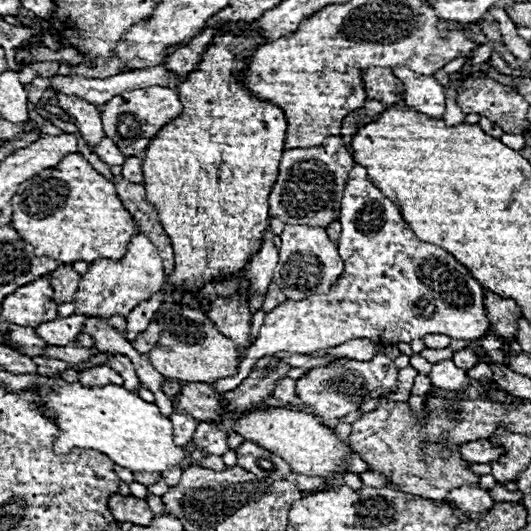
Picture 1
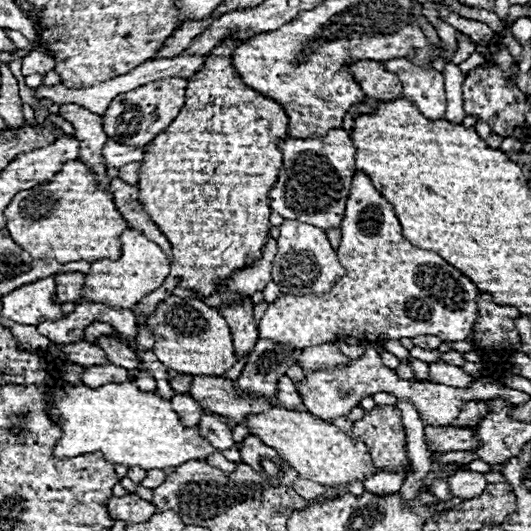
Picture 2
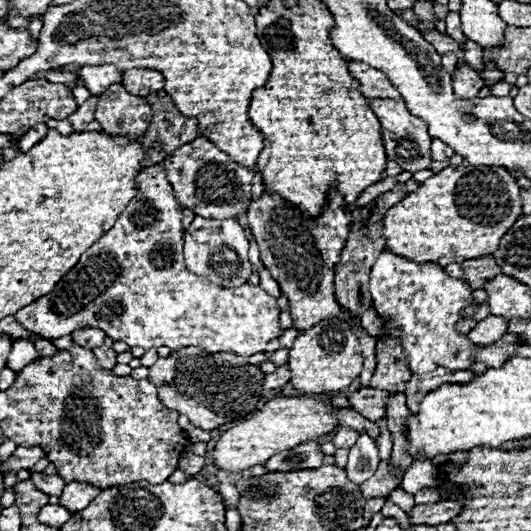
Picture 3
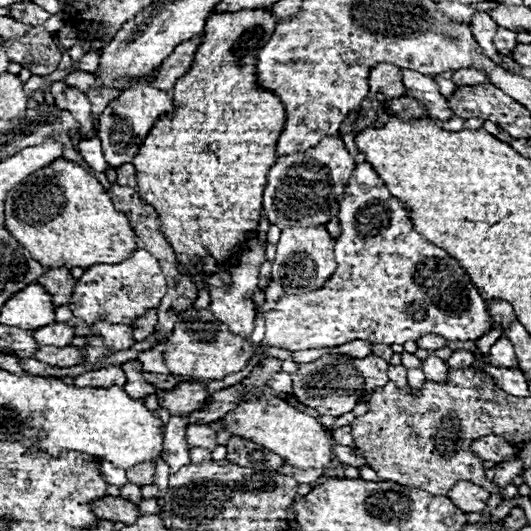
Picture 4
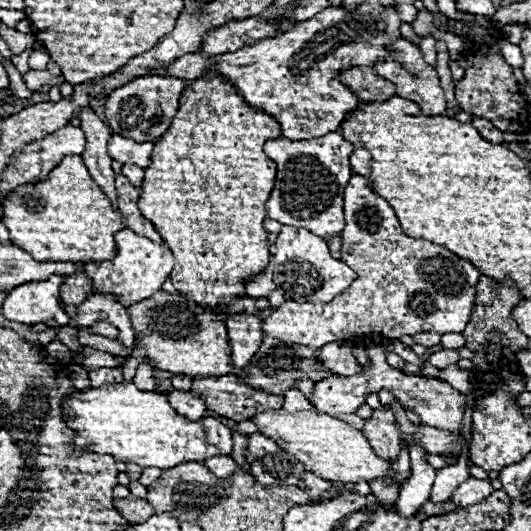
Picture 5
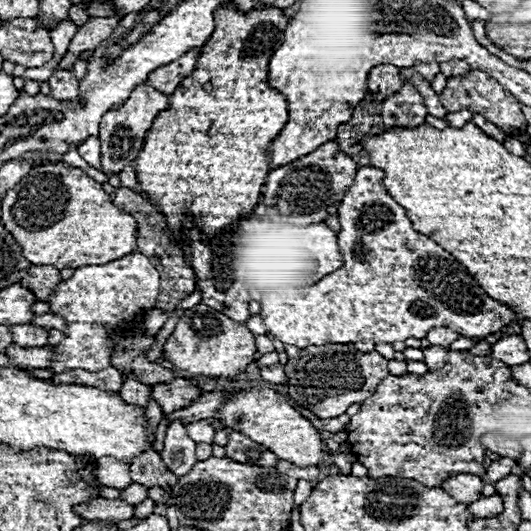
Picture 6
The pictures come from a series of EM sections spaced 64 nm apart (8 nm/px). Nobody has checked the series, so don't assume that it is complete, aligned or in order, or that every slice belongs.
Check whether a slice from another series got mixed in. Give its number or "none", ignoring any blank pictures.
none

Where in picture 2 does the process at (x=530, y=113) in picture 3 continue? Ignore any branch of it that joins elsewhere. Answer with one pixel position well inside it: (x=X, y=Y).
(x=9, y=109)

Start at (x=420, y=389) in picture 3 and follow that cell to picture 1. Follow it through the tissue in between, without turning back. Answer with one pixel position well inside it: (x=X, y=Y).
(x=97, y=377)

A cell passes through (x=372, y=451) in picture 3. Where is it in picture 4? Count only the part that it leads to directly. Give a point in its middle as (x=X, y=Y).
(x=176, y=454)

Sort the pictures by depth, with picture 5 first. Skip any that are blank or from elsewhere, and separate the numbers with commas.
5, 2, 1, 4, 6, 3

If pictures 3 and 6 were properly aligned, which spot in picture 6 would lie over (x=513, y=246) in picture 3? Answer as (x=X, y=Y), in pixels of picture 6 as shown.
(x=5, y=254)

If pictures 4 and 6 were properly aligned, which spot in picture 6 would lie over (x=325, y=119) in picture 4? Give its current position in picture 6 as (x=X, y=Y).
(x=324, y=124)

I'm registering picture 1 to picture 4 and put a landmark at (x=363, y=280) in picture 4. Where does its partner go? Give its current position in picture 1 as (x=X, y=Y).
(x=368, y=277)

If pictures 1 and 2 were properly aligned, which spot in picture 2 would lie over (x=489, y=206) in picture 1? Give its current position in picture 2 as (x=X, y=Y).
(x=485, y=218)

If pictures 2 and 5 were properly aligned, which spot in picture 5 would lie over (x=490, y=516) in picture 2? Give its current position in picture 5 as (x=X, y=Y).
(x=492, y=526)

